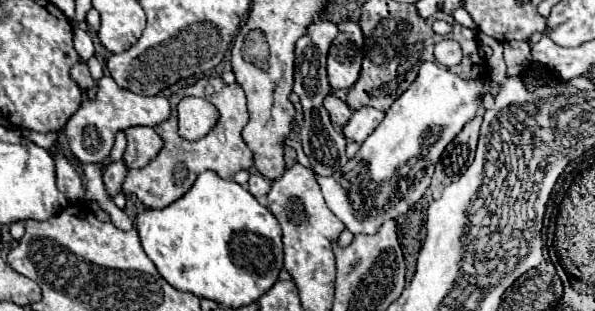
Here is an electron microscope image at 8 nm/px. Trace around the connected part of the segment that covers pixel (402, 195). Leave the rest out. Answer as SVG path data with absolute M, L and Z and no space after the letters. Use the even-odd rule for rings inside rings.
M423 63L419 69L419 75L415 83L389 107L385 113L385 119L377 125L377 129L361 143L361 149L353 159L347 161L343 169L333 173L331 177L317 177L323 197L327 201L327 207L345 223L345 227L351 233L375 233L381 223L387 219L387 211L393 209L393 219L407 213L427 191L431 175L435 171L435 165L447 147L447 143L463 129L471 117L477 115L477 109L481 107L479 97L489 91L489 79L487 81L463 81L455 77L445 67L439 67L435 63Z

